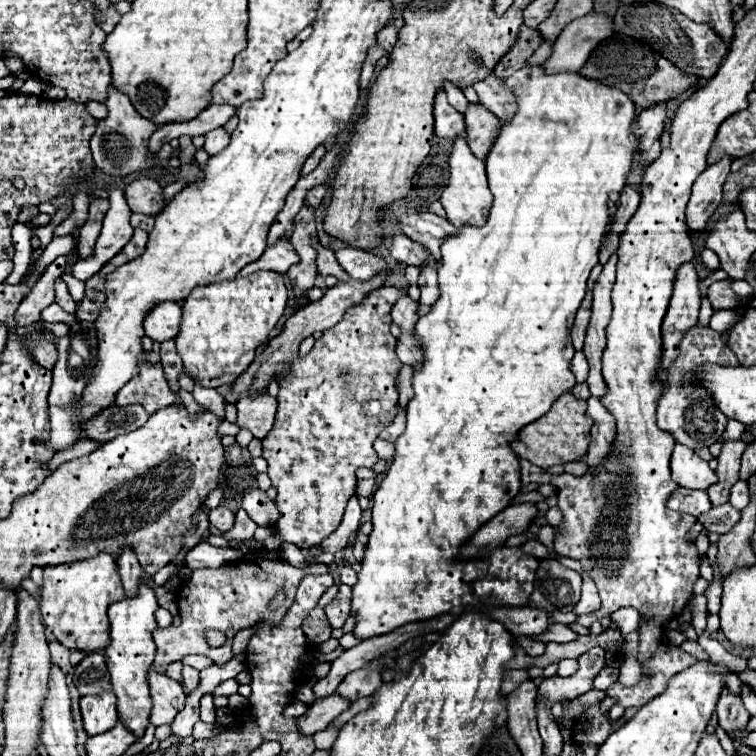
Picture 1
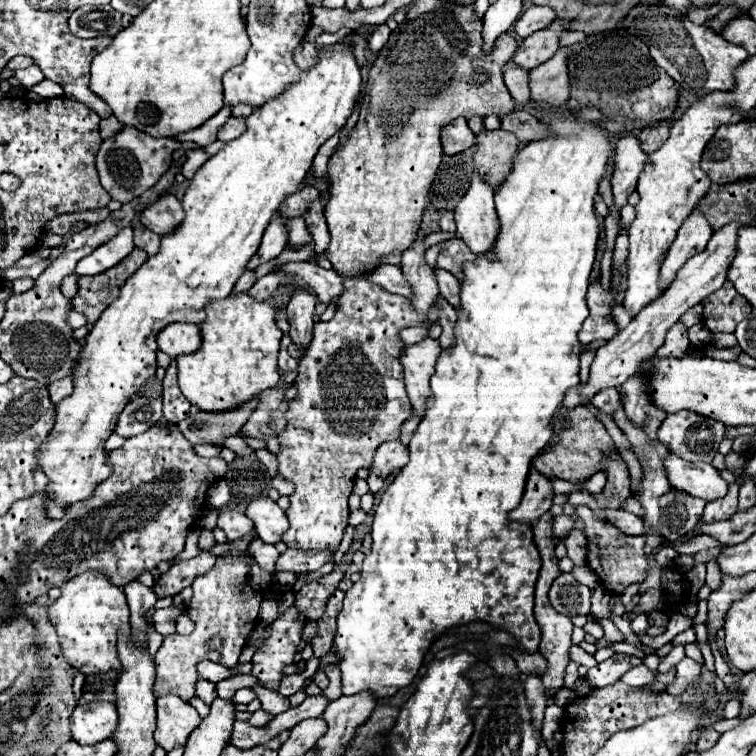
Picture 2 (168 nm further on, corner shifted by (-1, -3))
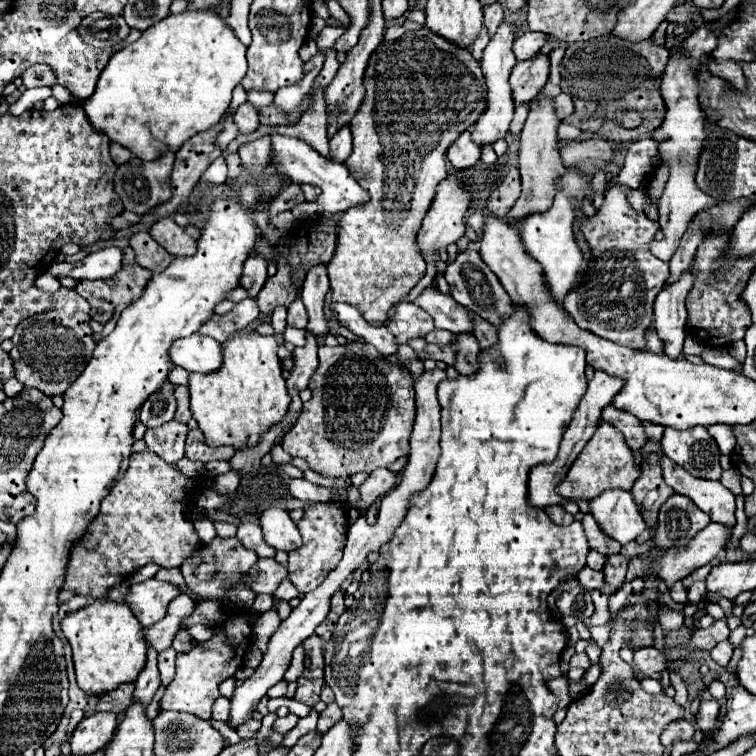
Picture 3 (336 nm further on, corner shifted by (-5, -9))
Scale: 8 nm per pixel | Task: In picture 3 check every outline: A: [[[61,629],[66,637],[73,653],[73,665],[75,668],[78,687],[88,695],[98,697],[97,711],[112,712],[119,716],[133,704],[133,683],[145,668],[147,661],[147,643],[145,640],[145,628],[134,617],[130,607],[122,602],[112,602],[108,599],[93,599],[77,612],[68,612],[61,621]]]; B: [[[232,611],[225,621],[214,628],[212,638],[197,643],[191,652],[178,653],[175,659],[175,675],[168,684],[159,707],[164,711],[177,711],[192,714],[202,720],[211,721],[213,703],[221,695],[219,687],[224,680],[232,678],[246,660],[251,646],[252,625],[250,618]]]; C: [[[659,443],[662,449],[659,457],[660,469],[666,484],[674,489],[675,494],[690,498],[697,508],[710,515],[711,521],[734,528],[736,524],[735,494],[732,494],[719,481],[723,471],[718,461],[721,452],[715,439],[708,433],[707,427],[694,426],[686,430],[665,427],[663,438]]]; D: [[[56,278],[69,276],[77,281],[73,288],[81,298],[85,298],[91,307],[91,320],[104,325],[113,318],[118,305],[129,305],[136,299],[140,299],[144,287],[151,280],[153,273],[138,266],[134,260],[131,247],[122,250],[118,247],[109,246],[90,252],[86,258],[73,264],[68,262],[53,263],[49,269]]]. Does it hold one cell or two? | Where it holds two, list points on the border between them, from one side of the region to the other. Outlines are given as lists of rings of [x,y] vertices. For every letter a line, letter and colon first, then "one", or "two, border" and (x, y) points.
A: two, border (132, 683), (120, 683), (98, 697)
B: one
C: two, border (662, 454), (681, 465), (691, 475), (718, 481)
D: two, border (124, 250), (119, 269), (109, 277), (97, 279), (83, 278), (77, 281)

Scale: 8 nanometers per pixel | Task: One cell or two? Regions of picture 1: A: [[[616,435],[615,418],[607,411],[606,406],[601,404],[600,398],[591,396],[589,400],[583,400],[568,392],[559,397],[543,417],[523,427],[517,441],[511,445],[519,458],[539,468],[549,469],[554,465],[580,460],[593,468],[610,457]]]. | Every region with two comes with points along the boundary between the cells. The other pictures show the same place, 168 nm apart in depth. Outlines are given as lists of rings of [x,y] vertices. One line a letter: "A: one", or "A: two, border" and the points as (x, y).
A: two, border (587, 400), (585, 413), (593, 423), (589, 429), (589, 444), (584, 459)

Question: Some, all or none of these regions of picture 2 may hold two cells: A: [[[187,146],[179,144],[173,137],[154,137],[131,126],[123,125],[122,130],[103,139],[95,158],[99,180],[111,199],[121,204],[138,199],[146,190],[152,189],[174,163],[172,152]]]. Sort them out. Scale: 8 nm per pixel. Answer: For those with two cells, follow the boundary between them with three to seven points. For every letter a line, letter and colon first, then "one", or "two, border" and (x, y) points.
A: one

